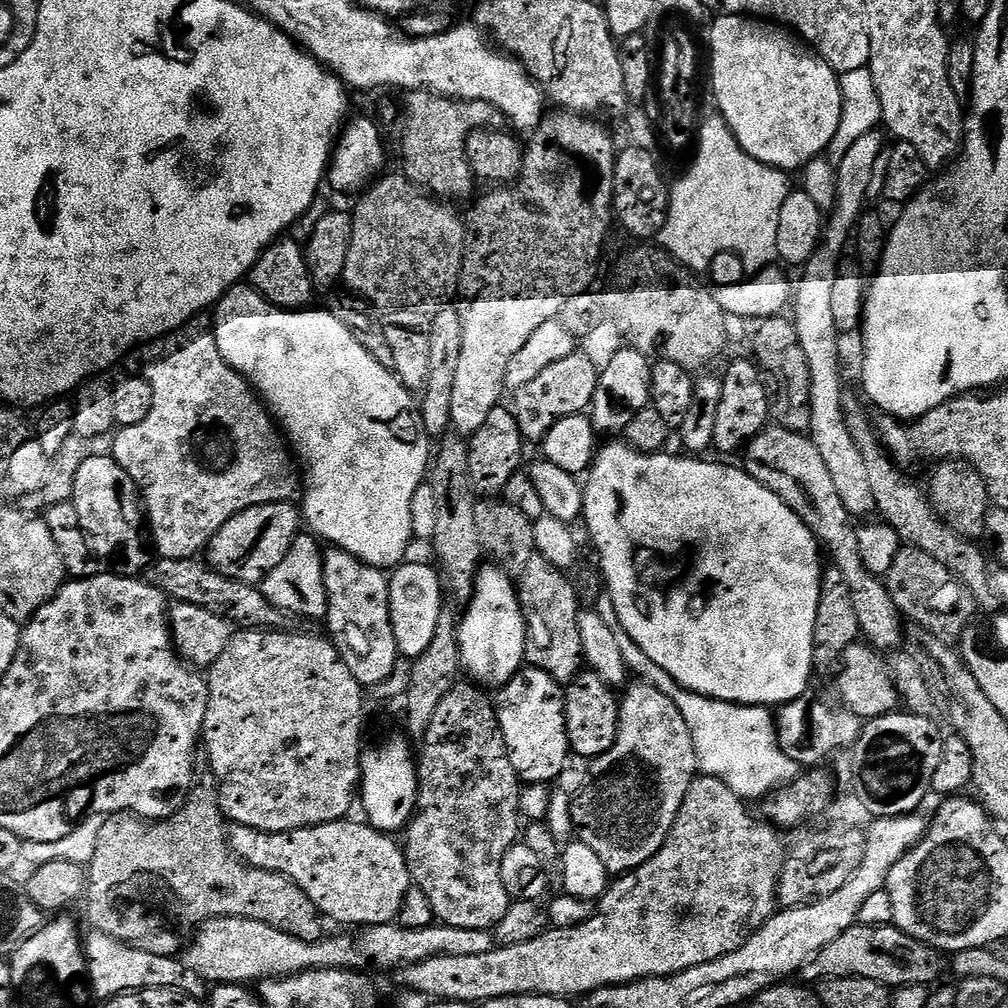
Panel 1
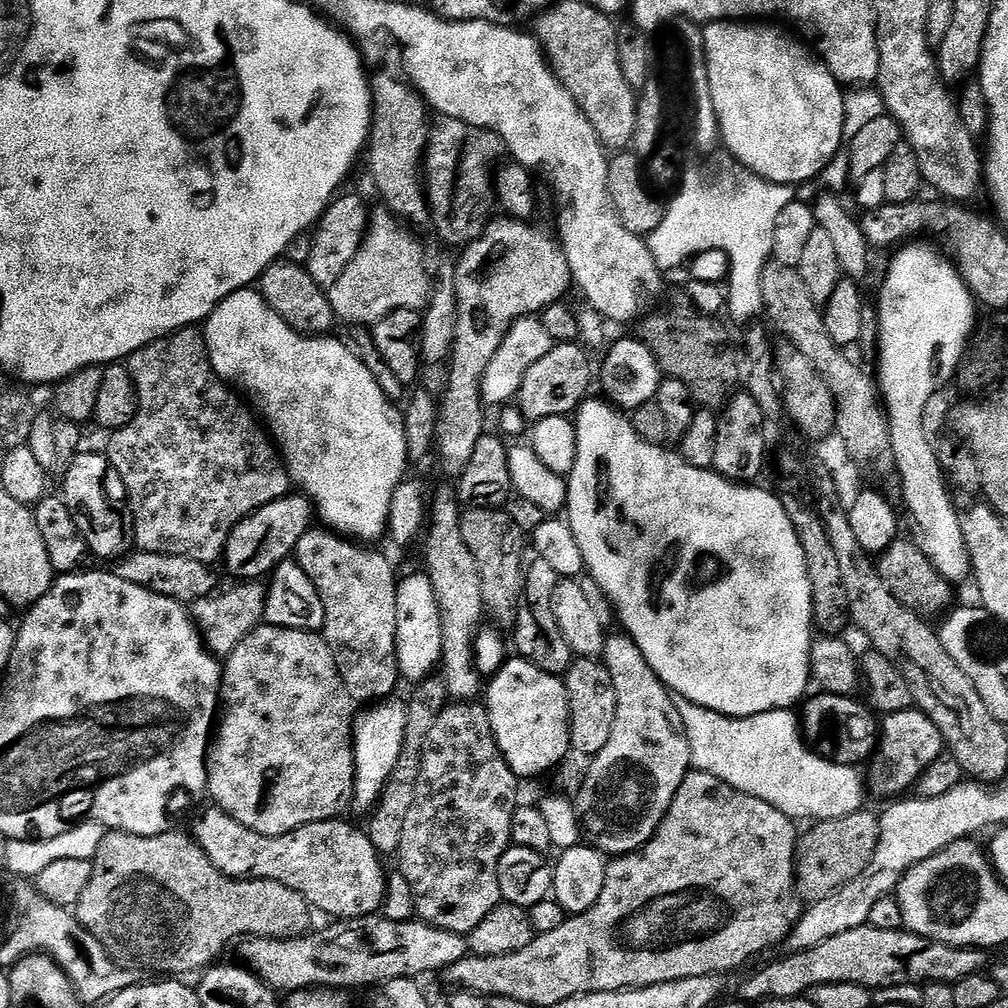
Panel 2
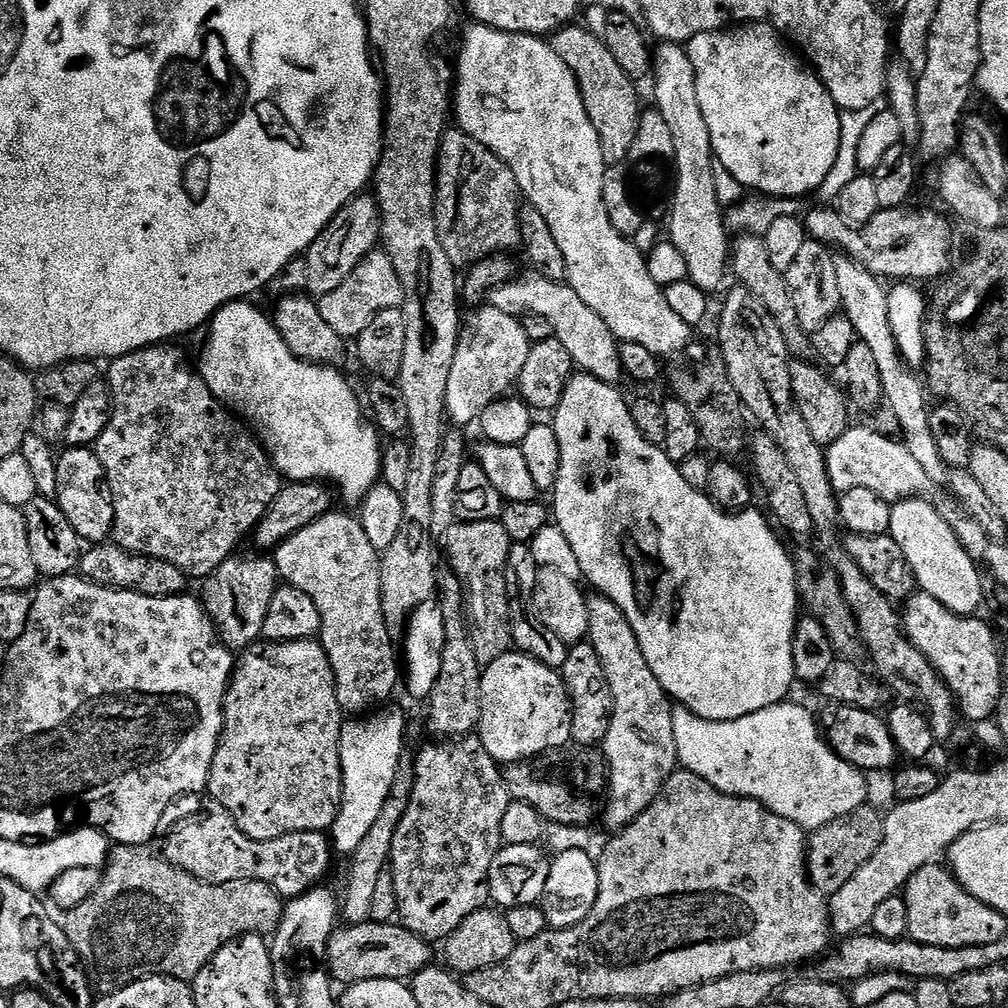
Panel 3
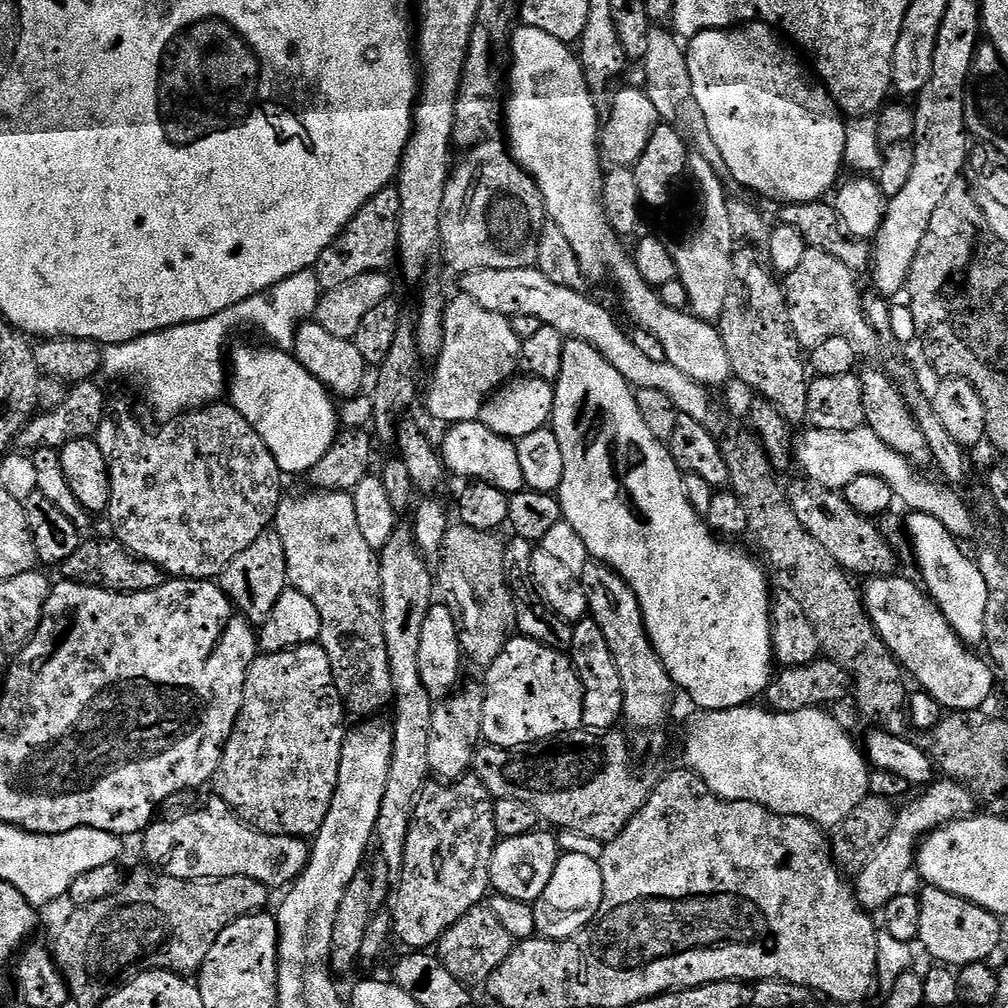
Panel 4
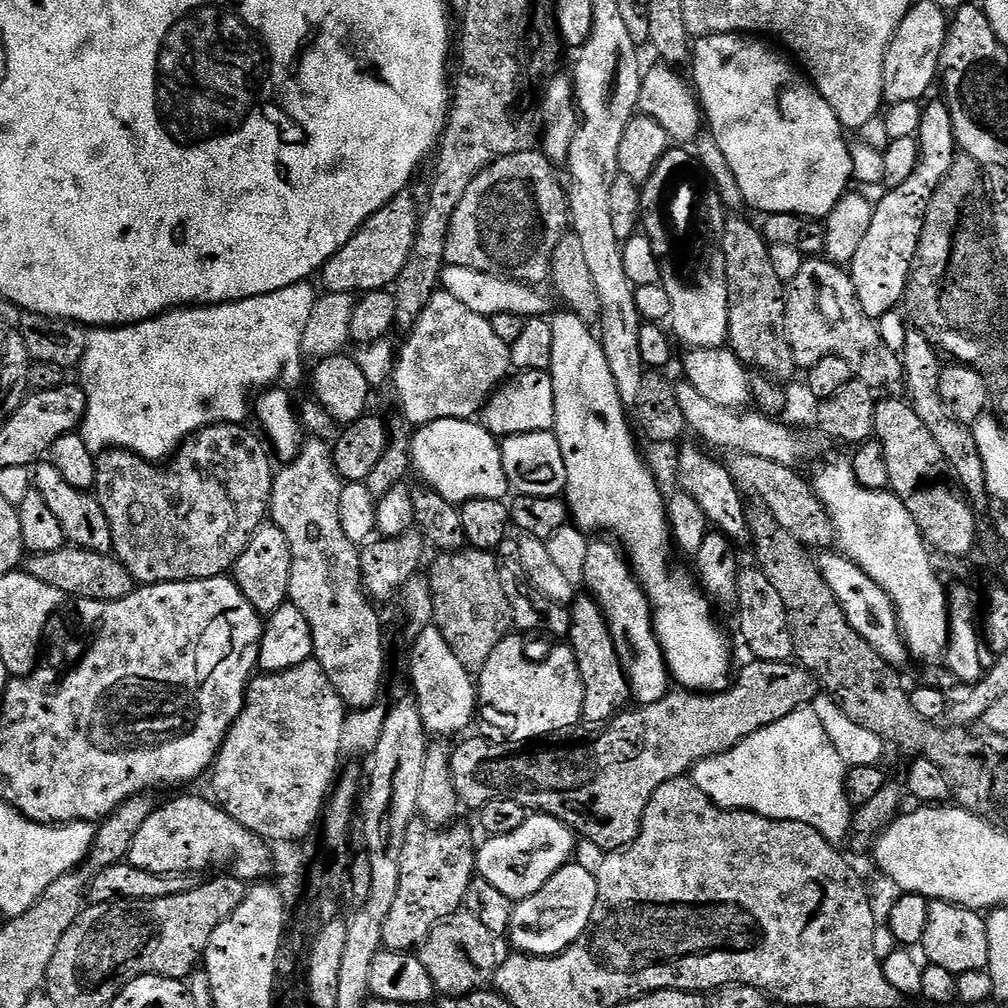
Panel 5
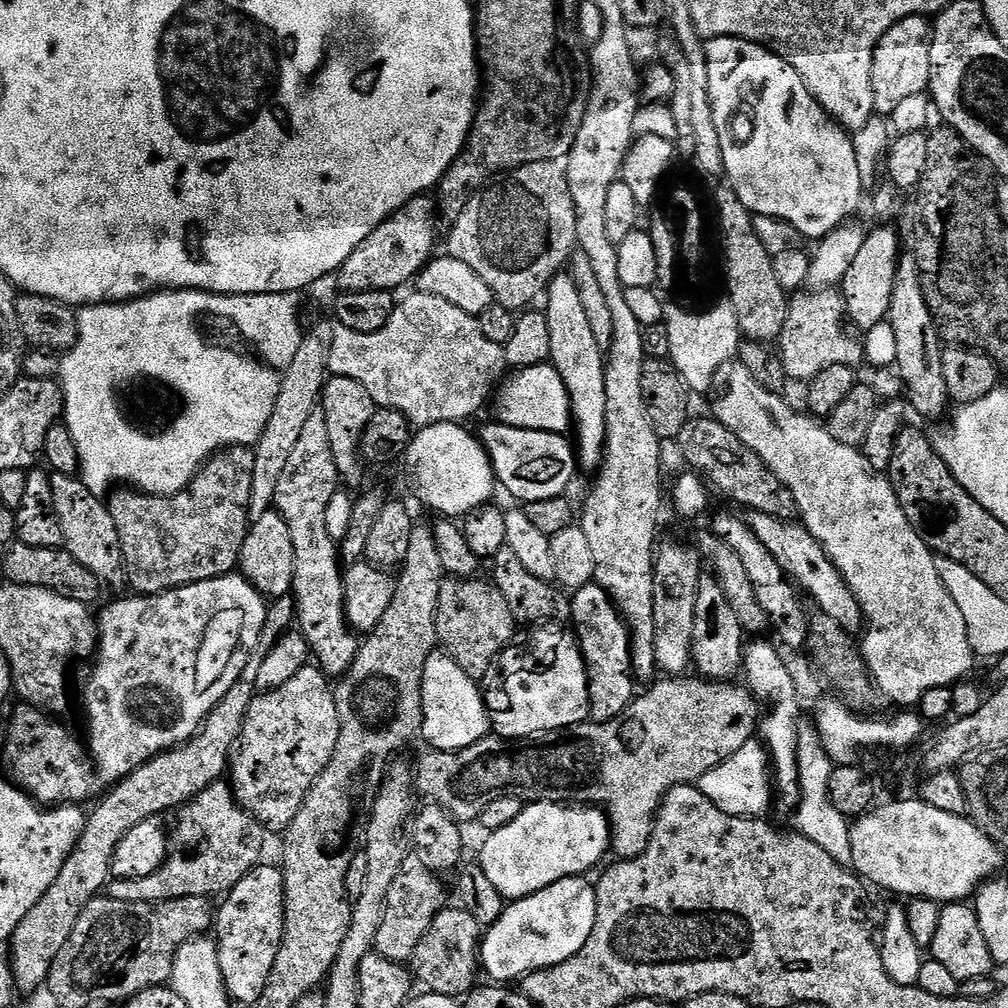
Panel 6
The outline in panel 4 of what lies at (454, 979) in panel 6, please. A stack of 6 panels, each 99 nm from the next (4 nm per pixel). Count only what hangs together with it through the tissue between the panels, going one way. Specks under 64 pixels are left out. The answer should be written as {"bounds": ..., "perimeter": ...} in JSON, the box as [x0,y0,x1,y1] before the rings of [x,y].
{"bounds":[438,906,514,986],"perimeter":[[[486,906],[471,908],[465,916],[440,939],[438,955],[441,964],[463,984],[475,986],[483,985],[506,962],[506,958],[512,953],[514,941],[510,934],[506,934],[502,924],[494,918],[494,914]]]}

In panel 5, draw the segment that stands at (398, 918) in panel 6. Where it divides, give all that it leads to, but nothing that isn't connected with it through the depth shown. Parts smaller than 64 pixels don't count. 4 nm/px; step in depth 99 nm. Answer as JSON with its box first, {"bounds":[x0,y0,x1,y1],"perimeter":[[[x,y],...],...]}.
{"bounds":[382,818,477,952],"perimeter":[[[416,818],[405,836],[404,849],[398,855],[398,894],[386,926],[382,926],[384,948],[389,952],[412,952],[448,916],[465,907],[468,891],[476,871],[477,845],[472,836],[457,826],[433,826],[423,818]]]}

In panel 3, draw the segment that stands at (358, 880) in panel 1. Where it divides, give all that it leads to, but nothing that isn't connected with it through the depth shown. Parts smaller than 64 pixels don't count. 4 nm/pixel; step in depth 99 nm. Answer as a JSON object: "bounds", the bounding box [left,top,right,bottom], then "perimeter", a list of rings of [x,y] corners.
{"bounds":[162,803,334,898],"perimeter":[[[213,803],[212,808],[189,818],[168,836],[162,847],[165,860],[179,868],[207,880],[236,886],[241,882],[266,882],[285,898],[303,896],[321,883],[334,857],[334,845],[323,832],[299,832],[286,834],[273,840],[255,840],[242,831],[235,818],[221,804]]]}

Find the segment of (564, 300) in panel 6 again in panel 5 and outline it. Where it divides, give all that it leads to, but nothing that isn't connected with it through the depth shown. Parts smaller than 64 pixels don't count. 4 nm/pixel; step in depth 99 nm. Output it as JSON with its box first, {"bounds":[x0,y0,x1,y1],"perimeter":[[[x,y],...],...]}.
{"bounds":[550,310,732,694],"perimeter":[[[562,310],[558,316],[551,317],[552,329],[554,330],[554,358],[550,375],[552,377],[552,385],[554,386],[556,427],[554,429],[558,438],[558,446],[562,446],[562,458],[566,462],[566,503],[571,519],[574,521],[575,527],[579,528],[585,534],[607,534],[609,537],[615,538],[622,543],[622,547],[631,563],[632,571],[636,573],[637,580],[644,587],[644,592],[648,595],[648,601],[652,604],[652,620],[656,623],[656,637],[660,639],[660,645],[664,651],[664,657],[668,663],[668,670],[673,681],[676,680],[681,689],[695,690],[705,694],[715,694],[724,691],[729,687],[732,672],[732,648],[728,645],[728,636],[720,629],[720,624],[716,621],[716,616],[712,613],[714,604],[711,599],[701,589],[701,585],[695,579],[692,580],[684,572],[675,572],[674,569],[668,568],[672,564],[672,552],[674,553],[674,541],[672,539],[672,526],[668,523],[668,506],[666,496],[660,493],[660,484],[656,481],[654,473],[648,469],[648,464],[644,461],[644,456],[640,453],[640,448],[636,445],[636,436],[632,433],[632,428],[628,425],[628,416],[626,406],[622,402],[622,398],[618,394],[618,386],[614,382],[614,374],[610,374],[610,362],[606,362],[606,354],[600,345],[599,335],[589,325],[584,324],[580,317],[569,310]]]}

